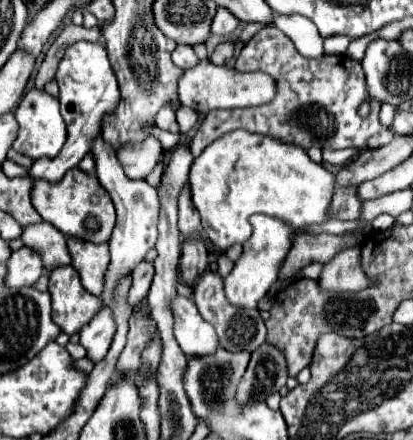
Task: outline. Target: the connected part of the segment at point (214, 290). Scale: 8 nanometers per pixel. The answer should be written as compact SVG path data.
M207 271L195 285L195 305L201 317L215 327L219 343L229 351L253 353L261 343L265 343L265 323L259 315L259 309L243 309L243 307L231 305L223 291L223 279L217 271Z

